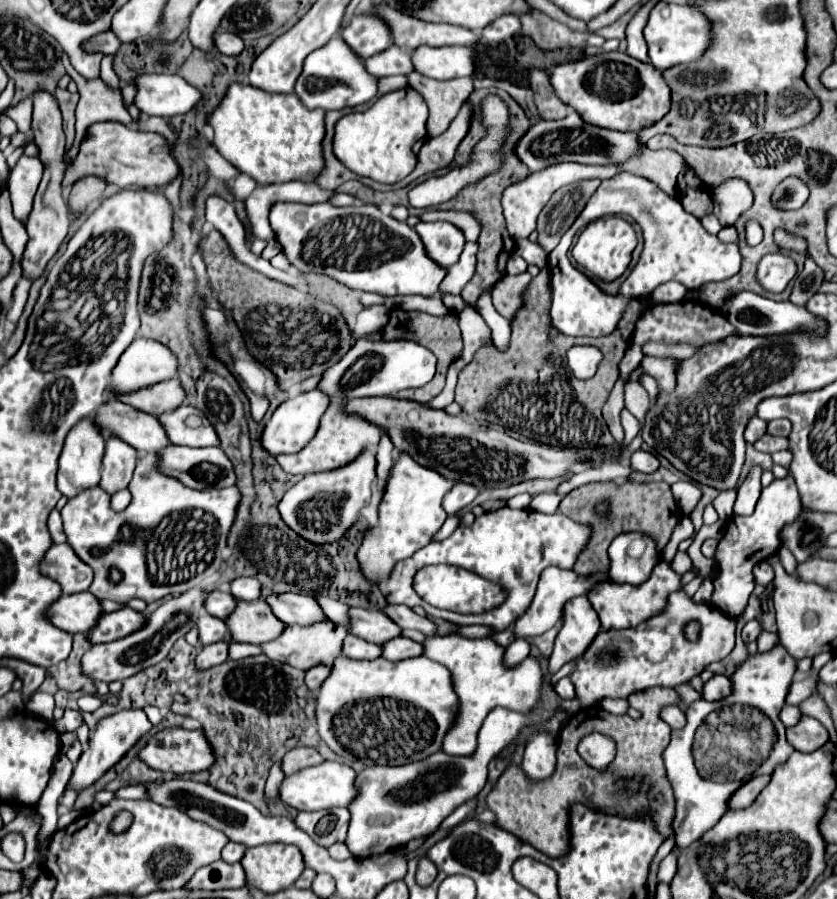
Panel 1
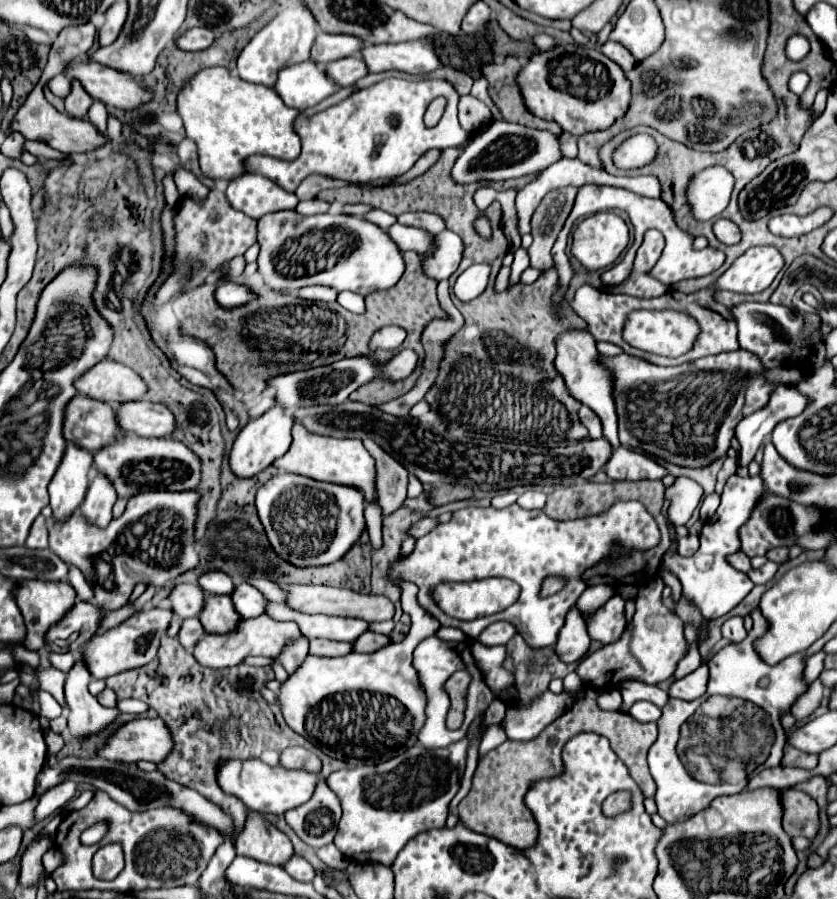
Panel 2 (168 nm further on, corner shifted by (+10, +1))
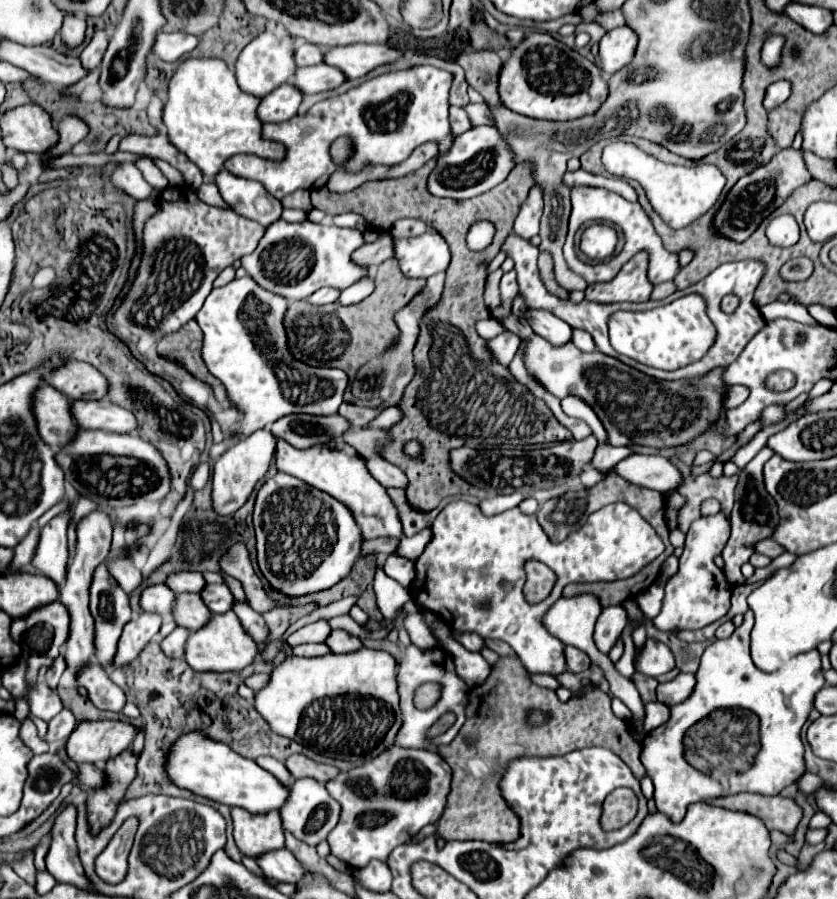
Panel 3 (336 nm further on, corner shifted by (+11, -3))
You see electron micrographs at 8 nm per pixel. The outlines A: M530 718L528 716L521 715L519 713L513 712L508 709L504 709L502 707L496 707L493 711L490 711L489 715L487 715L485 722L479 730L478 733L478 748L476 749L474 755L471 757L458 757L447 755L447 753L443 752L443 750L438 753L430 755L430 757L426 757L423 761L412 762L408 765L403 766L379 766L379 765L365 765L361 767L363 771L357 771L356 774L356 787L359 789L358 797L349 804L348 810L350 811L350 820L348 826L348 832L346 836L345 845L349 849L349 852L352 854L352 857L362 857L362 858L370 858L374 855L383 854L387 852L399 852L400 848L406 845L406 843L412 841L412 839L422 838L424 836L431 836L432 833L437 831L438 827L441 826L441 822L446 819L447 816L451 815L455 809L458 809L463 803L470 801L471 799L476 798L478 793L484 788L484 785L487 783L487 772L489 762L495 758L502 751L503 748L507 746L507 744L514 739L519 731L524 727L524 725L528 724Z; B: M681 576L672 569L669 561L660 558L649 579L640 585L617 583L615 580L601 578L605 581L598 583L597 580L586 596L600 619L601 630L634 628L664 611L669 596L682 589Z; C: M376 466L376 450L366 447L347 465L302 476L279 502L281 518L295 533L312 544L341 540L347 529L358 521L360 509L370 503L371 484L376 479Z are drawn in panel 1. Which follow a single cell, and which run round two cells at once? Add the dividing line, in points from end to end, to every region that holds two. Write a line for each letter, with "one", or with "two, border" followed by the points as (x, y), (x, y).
A: one
B: one
C: one

